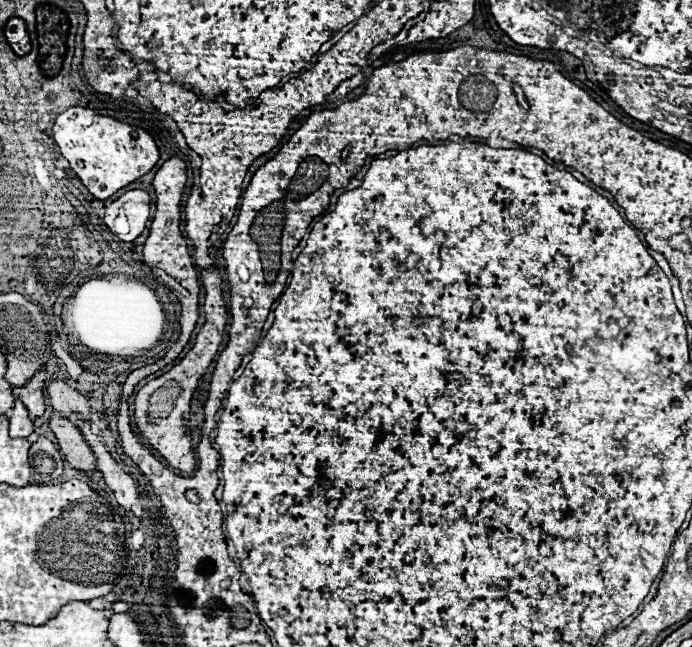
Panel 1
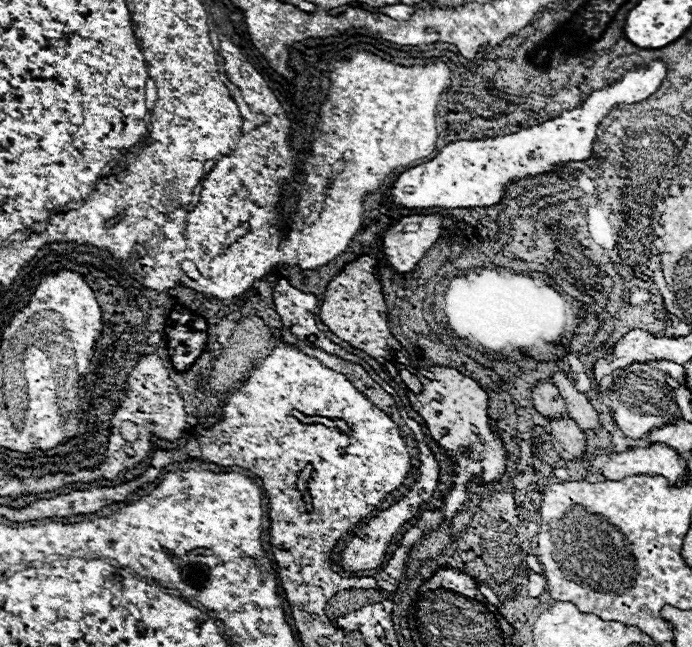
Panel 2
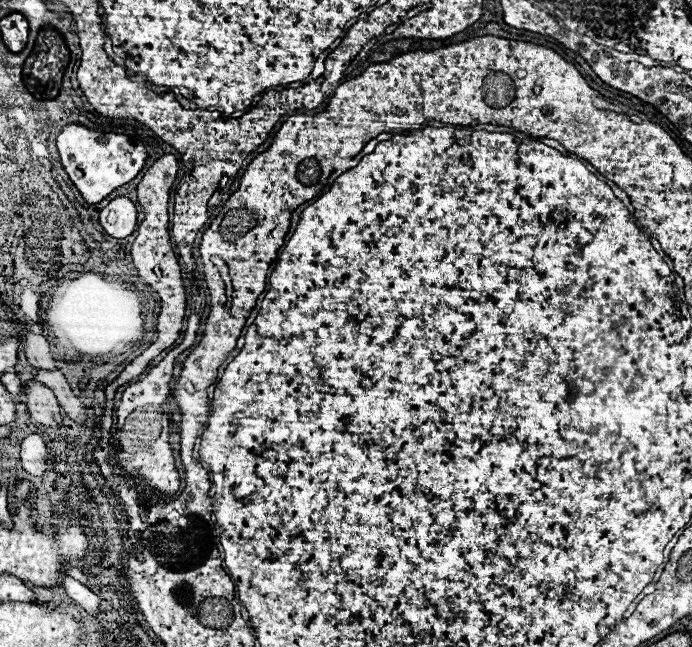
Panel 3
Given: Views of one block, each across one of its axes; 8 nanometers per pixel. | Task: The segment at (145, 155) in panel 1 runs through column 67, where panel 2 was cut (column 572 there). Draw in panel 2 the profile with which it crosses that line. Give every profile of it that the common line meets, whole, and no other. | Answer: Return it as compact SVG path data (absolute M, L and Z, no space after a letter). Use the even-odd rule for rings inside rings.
M660 60L650 64L646 70L632 68L614 86L592 92L580 108L568 110L562 116L544 122L542 126L532 126L532 128L520 130L516 134L506 134L506 136L496 136L496 138L486 138L486 140L456 140L456 142L450 142L430 162L418 164L410 170L402 172L394 180L394 184L388 188L388 192L384 194L384 202L392 202L394 206L412 208L412 210L414 208L476 208L476 206L486 208L486 206L492 206L498 200L502 200L504 184L508 184L512 178L534 176L534 174L540 174L540 172L554 170L554 166L560 164L560 162L588 158L592 154L592 142L596 138L596 126L610 112L610 108L616 102L628 102L630 104L630 102L646 100L662 84L664 76L666 76L666 66Z

